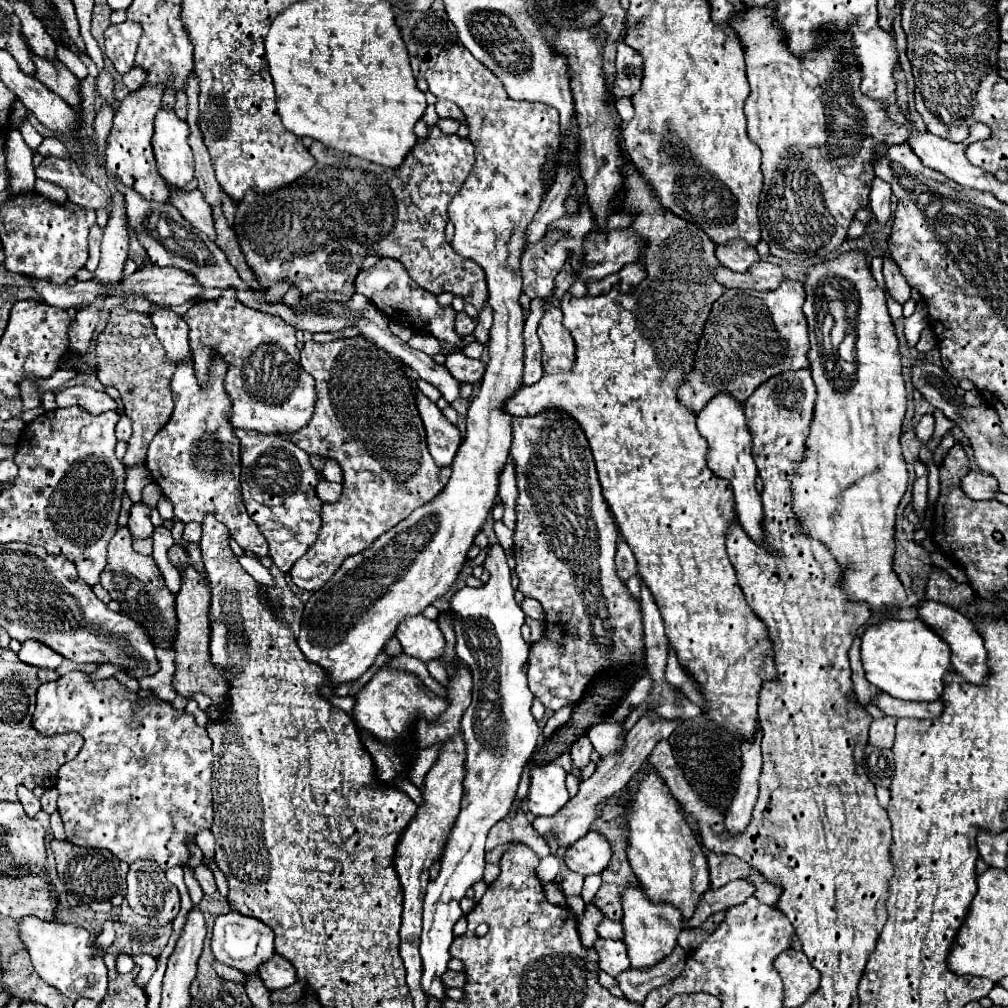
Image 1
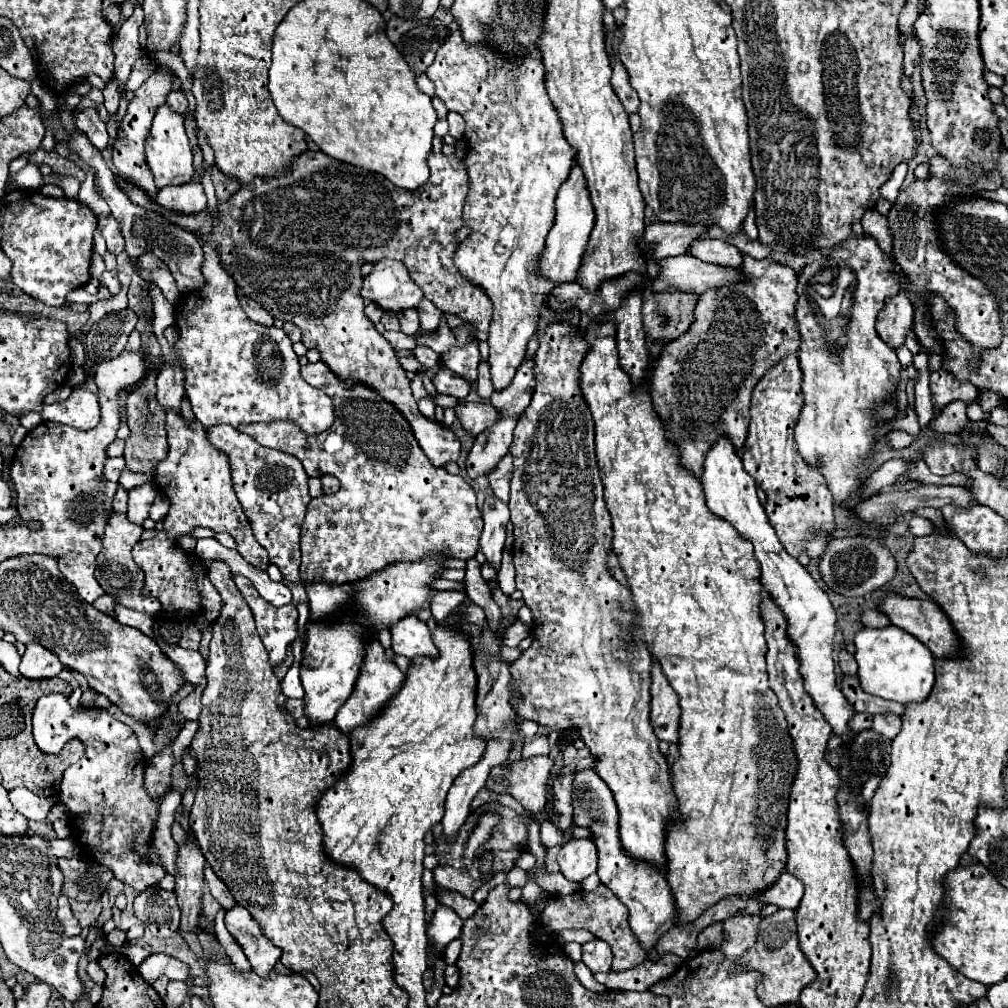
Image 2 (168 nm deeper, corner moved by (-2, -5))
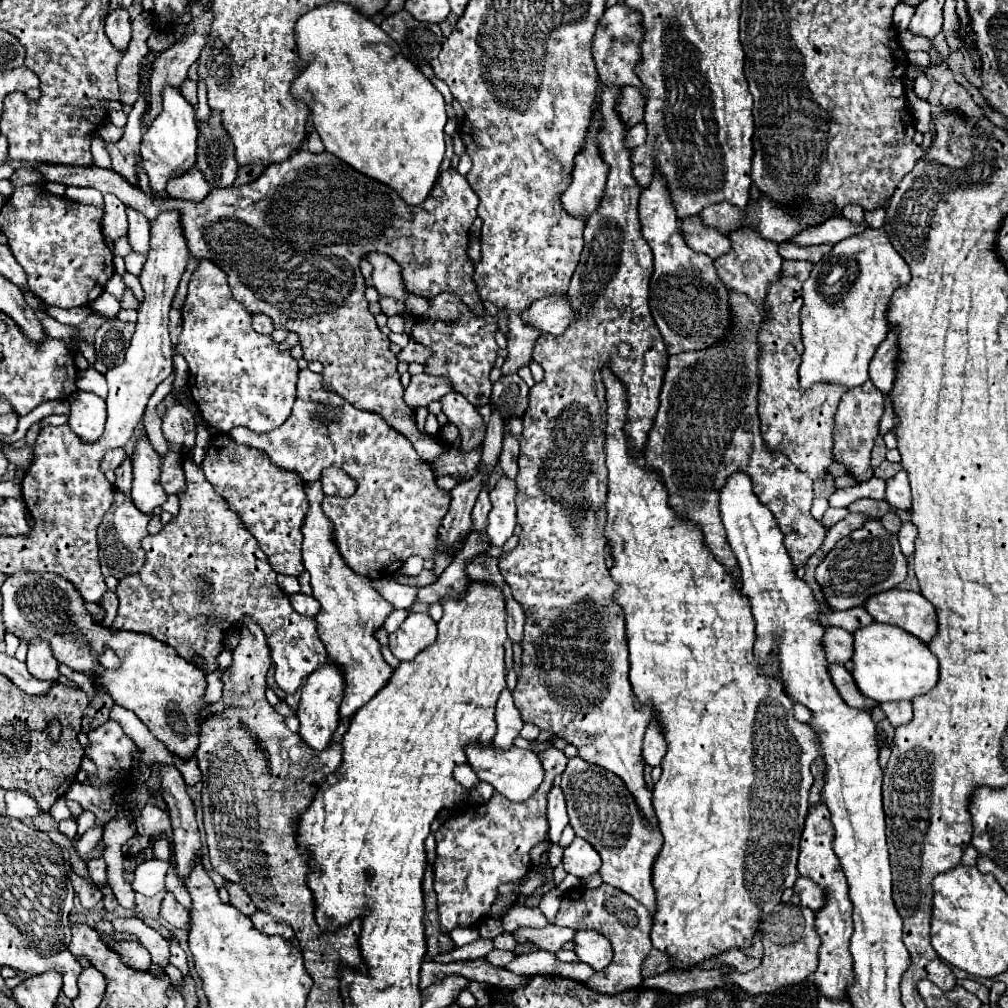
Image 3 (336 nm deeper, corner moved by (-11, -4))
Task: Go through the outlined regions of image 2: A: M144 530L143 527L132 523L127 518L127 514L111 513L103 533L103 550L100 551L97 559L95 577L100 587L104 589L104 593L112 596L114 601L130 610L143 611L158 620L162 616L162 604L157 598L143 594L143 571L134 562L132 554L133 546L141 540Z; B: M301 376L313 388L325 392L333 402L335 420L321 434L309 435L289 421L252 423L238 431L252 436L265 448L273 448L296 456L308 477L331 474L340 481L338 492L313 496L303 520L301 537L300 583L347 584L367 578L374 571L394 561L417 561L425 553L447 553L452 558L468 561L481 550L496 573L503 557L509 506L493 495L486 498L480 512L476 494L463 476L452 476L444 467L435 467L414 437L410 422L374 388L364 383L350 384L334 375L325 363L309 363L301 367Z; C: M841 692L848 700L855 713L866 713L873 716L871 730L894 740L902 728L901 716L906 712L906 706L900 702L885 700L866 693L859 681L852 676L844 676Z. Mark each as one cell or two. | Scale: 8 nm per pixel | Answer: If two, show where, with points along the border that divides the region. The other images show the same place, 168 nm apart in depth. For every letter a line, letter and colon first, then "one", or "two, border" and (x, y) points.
A: one
B: two, border (481, 512), (481, 531), (480, 549)
C: two, border (873, 716), (878, 713), (895, 713), (900, 717)

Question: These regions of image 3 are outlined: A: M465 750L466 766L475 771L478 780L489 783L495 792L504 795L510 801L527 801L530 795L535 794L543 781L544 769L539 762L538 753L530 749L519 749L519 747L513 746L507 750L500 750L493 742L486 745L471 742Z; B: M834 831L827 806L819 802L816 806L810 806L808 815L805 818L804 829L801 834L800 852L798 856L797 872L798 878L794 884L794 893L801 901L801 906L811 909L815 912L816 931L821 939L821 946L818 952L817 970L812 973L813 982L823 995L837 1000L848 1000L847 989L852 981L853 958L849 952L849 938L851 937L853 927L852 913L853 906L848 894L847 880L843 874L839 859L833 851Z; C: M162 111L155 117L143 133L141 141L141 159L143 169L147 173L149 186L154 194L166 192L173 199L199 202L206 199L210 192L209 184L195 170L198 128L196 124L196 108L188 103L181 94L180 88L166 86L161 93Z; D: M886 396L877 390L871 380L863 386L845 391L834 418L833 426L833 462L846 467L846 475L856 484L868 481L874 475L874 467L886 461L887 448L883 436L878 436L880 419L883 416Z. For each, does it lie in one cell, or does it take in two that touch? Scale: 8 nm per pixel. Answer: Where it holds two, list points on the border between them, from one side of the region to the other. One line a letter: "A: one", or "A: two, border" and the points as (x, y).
A: one
B: two, border (798, 876), (814, 880), (824, 890), (825, 902), (816, 913)
C: two, border (193, 165), (189, 170), (174, 176), (165, 185), (166, 191)
D: two, border (878, 436), (874, 440), (869, 458), (870, 465), (873, 468)

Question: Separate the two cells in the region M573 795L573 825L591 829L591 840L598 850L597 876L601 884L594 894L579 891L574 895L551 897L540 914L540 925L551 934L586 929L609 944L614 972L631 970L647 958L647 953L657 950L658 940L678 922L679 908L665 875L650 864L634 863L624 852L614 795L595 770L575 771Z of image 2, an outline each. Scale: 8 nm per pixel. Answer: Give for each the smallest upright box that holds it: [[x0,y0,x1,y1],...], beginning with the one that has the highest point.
[[573,770,679,953],[540,884,647,972]]

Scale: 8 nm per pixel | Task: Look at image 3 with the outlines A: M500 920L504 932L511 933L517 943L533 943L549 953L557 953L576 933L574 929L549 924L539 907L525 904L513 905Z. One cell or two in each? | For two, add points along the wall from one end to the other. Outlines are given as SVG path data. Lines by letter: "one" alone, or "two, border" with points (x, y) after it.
A: two, border (549, 924), (540, 928), (519, 926), (511, 933)

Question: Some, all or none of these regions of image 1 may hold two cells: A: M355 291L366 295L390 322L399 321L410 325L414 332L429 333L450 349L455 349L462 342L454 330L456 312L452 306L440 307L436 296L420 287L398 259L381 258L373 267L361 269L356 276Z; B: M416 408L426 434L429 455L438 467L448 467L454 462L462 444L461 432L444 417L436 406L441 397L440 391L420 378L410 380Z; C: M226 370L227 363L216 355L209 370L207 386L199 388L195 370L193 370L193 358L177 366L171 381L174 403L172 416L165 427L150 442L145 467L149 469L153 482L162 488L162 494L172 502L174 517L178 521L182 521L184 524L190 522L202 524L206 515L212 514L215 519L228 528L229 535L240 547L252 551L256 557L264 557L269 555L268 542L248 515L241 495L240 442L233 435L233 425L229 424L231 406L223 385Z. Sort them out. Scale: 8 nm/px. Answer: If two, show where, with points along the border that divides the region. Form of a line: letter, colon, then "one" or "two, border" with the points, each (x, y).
A: one
B: two, border (416, 378), (416, 386), (435, 403)
C: one

